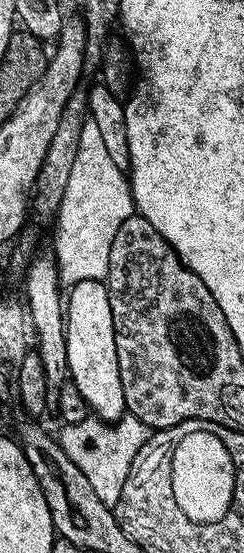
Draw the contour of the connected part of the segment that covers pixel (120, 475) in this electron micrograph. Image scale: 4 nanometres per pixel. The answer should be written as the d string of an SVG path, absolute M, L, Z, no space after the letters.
M90 414L83 422L65 424L62 429L62 432L59 432L59 443L63 446L67 458L71 458L71 462L75 462L79 470L83 470L87 482L91 482L95 494L99 494L99 498L103 498L105 504L110 506L117 504L119 494L123 494L123 482L129 473L129 465L148 442L151 435L150 428L139 422L139 418L128 414L112 422L98 420L96 416Z

